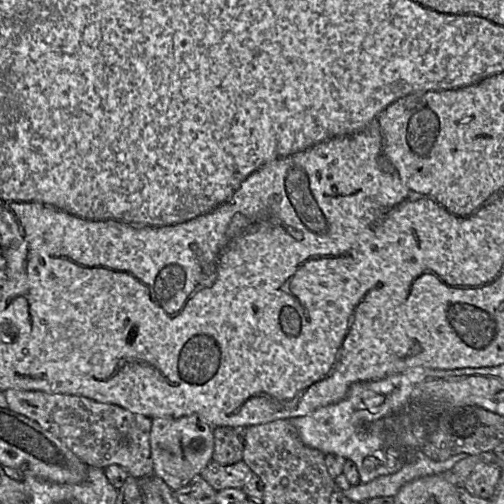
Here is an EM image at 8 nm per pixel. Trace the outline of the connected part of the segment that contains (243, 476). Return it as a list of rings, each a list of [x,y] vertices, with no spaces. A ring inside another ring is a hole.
[[[212,460],[200,473],[200,476],[216,491],[226,488],[242,489],[252,475],[255,474],[243,461],[231,465],[221,465]]]

